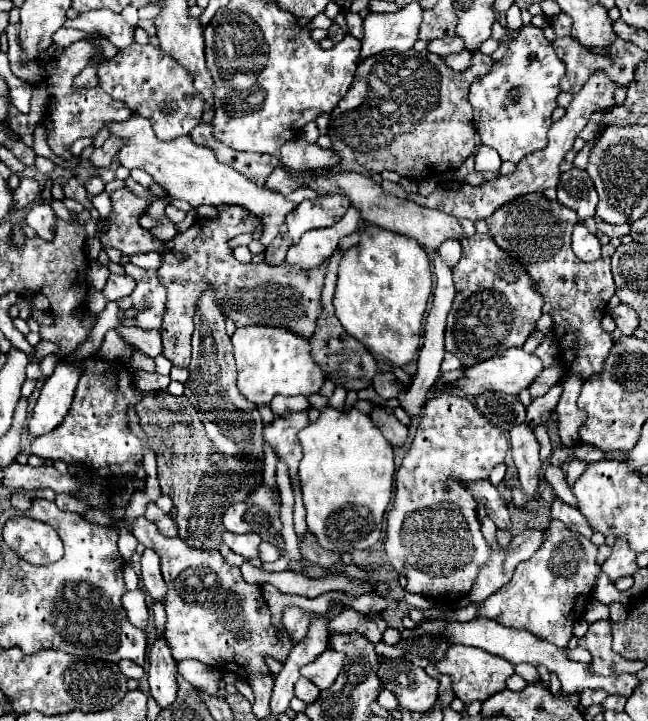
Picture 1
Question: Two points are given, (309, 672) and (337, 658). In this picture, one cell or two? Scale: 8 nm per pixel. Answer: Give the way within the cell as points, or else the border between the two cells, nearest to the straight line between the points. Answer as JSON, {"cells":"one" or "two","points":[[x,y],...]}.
{"cells":"one","points":[[323,664]]}

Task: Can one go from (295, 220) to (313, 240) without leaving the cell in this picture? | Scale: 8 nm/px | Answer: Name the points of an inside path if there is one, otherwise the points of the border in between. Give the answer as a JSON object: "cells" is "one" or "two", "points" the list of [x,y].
{"cells":"two","points":[[291,244],[299,243],[302,235],[312,229],[332,227],[333,224],[337,223],[337,220],[342,220],[345,212],[351,206]]}

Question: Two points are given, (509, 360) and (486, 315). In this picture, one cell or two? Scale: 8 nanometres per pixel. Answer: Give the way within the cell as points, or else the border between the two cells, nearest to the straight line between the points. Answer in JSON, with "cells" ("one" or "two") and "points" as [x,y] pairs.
{"cells":"two","points":[[463,367],[471,367],[476,365],[476,363],[480,363],[480,361],[491,359],[494,355],[502,354],[504,351],[514,347],[522,348]]}

